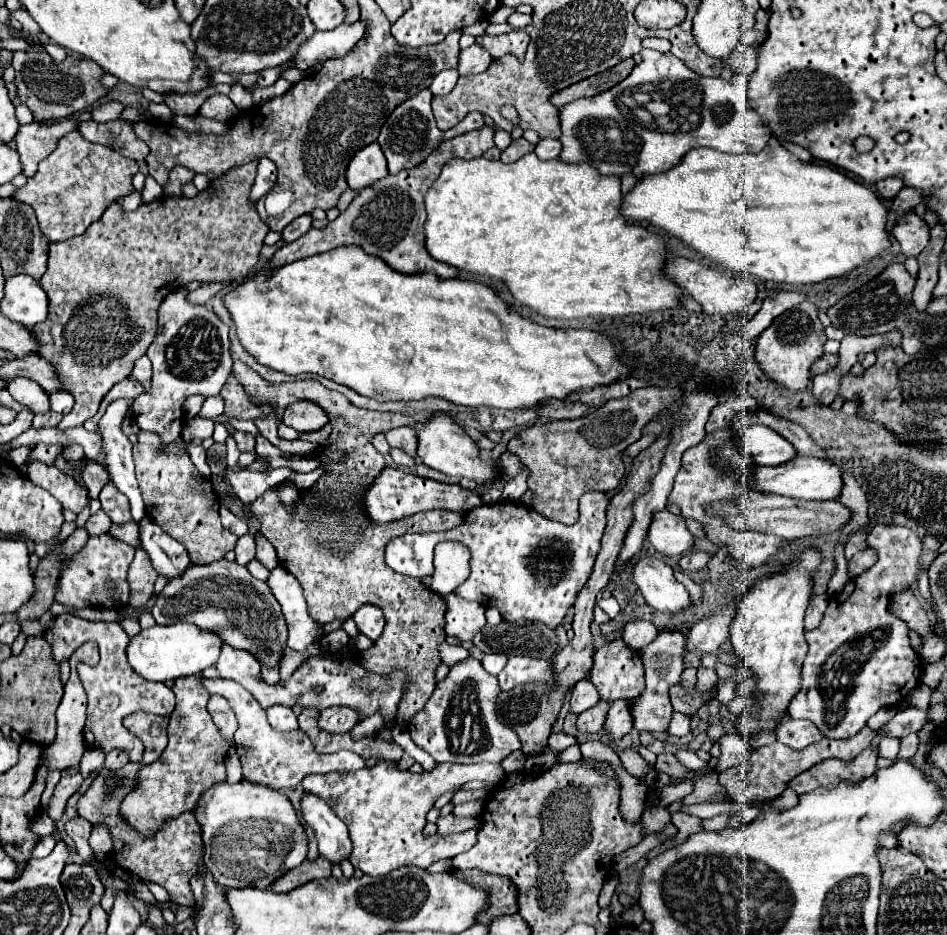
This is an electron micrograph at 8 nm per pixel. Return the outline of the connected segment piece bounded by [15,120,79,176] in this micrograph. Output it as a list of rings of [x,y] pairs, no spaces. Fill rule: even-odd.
[[[77,120],[23,124],[15,136],[17,152],[21,154],[23,174],[33,176],[37,172],[37,164],[57,148],[57,142],[65,134],[77,130],[77,126]]]

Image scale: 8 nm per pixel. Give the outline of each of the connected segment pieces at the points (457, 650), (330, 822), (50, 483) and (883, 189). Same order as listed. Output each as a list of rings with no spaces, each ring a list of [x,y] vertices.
[[[447,642],[441,644],[439,652],[441,652],[443,664],[447,664],[447,666],[453,666],[453,664],[457,664],[457,662],[461,662],[461,660],[465,660],[469,656],[469,652],[463,646],[449,646]]]
[[[305,792],[301,798],[301,814],[305,824],[315,830],[321,856],[331,862],[341,862],[351,854],[347,826],[331,812],[331,806],[323,798]]]
[[[29,460],[27,462],[27,478],[33,484],[51,492],[67,510],[81,512],[89,502],[87,490],[83,490],[71,476],[67,476],[55,464],[43,464],[39,460]]]
[[[885,178],[885,180],[881,180],[881,182],[877,184],[877,194],[879,194],[883,200],[891,202],[901,188],[903,188],[903,180],[901,180],[901,178]]]

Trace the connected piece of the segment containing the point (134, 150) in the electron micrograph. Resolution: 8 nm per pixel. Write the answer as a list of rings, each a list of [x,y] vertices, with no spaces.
[[[93,120],[81,122],[79,132],[85,136],[85,140],[109,146],[111,150],[119,152],[125,158],[143,160],[149,154],[149,148],[143,140],[139,140],[125,120],[111,120],[105,124],[97,124]]]

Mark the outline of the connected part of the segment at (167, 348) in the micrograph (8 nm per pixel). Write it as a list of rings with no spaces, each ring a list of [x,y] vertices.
[[[179,288],[171,292],[159,306],[159,328],[153,344],[147,350],[153,362],[151,388],[139,394],[133,402],[133,418],[141,430],[151,430],[161,436],[161,444],[167,446],[181,436],[179,418],[183,418],[183,396],[215,396],[223,388],[231,374],[229,356],[229,328],[205,306],[193,306],[185,300],[187,290]]]

